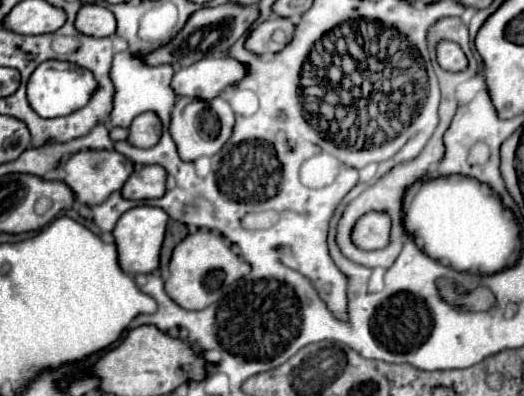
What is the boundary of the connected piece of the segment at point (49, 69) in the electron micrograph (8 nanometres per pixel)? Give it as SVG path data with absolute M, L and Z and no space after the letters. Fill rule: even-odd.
M45 61L29 77L27 99L41 117L45 117L45 119L63 117L63 115L69 115L69 113L85 107L97 87L99 87L99 83L89 69L69 63L69 61Z

